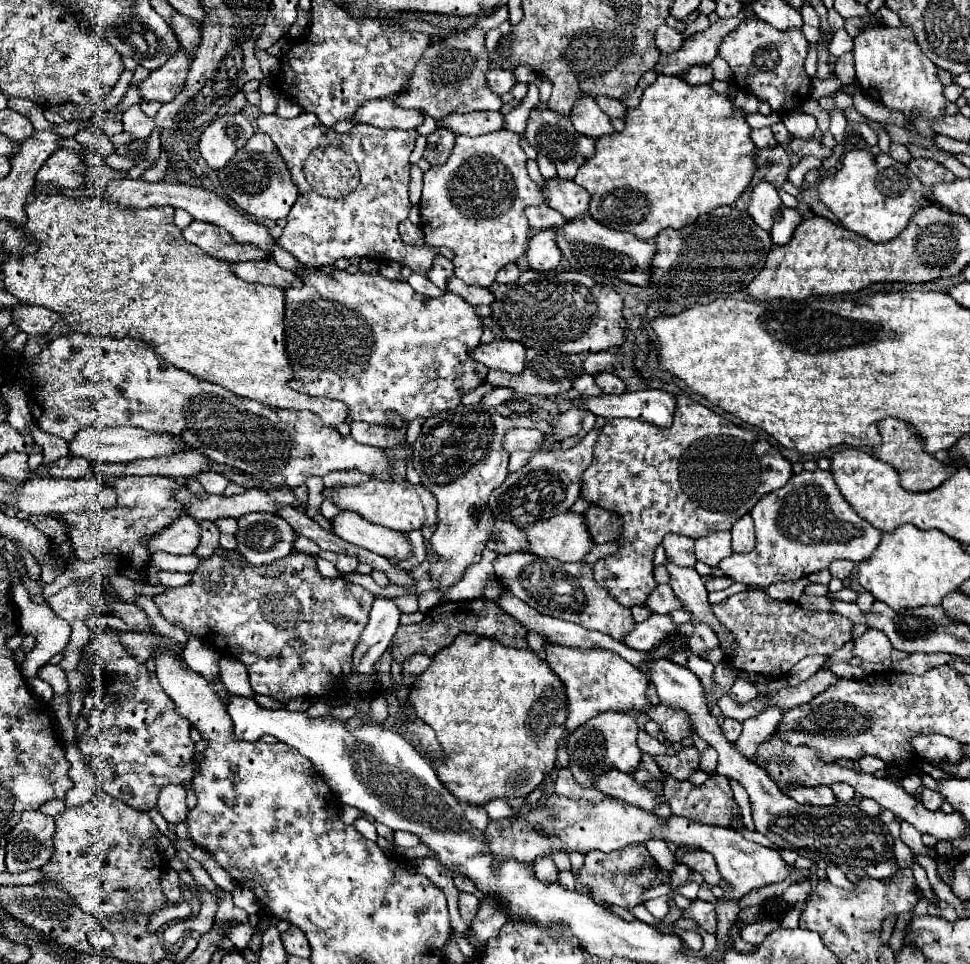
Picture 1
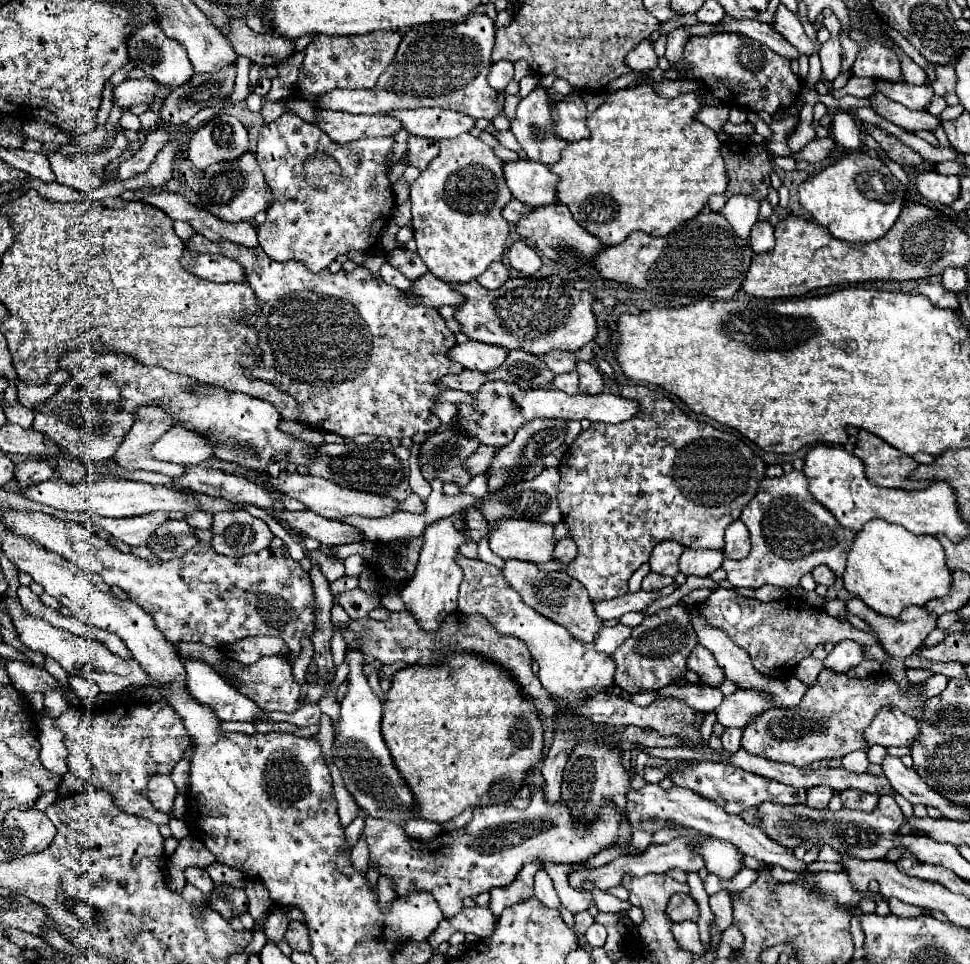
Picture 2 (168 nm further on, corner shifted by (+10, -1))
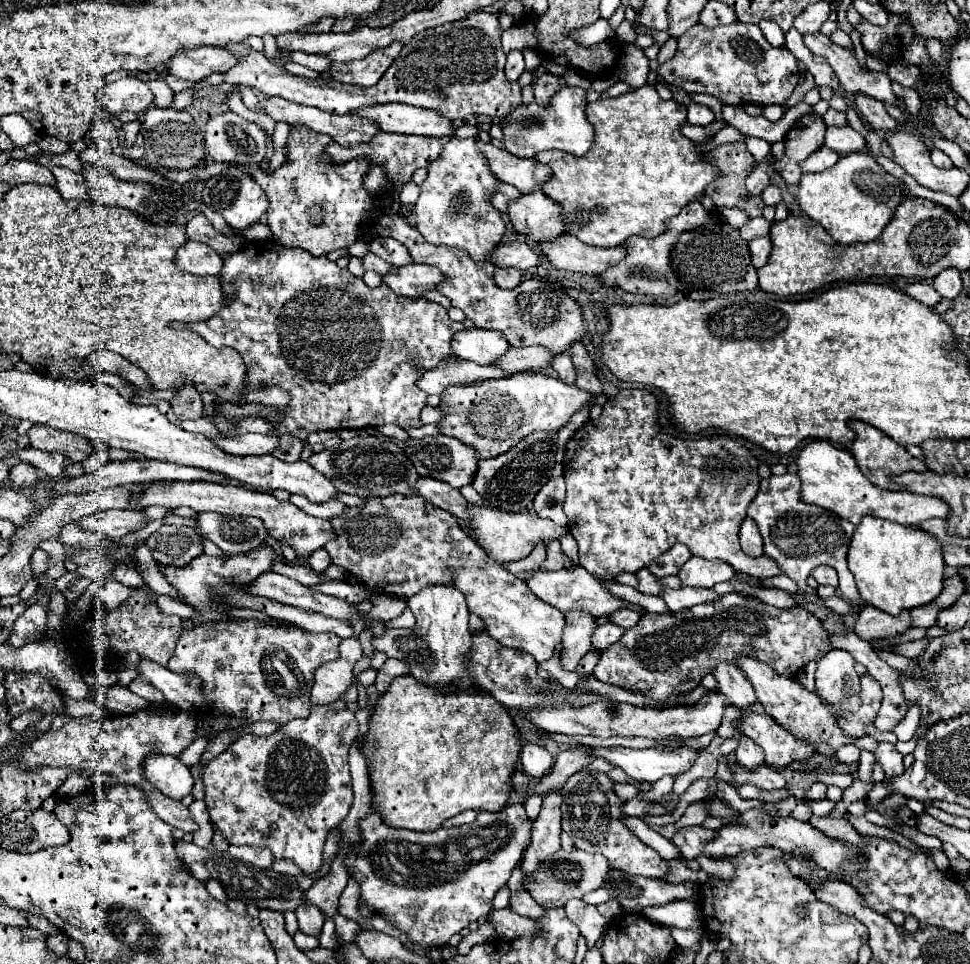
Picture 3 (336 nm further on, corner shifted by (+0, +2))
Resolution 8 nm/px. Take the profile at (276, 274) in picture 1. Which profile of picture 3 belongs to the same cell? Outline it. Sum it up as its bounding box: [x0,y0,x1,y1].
[174,241,222,275]

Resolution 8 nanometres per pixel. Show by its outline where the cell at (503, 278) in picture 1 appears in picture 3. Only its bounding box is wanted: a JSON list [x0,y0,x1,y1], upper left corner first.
[494,269,522,289]

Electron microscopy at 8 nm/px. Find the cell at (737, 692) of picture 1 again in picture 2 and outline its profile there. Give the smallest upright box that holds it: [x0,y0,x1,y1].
[660,684,724,710]

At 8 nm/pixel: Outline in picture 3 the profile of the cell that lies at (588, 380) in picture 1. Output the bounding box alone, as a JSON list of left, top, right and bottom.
[554,351,576,383]

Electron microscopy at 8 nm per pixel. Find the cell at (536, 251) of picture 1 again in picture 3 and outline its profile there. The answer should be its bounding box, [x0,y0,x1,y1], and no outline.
[490,241,538,269]

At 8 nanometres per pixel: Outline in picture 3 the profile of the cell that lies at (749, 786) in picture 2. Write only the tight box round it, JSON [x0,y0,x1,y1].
[584,747,698,781]

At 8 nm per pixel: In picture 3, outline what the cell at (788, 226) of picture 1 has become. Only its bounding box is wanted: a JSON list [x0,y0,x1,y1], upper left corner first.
[748,237,772,269]

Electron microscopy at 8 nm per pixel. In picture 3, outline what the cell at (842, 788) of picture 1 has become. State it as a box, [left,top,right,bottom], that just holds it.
[802,783,826,801]

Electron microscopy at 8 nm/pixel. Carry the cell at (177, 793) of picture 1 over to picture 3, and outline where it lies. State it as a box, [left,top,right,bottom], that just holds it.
[142,755,194,799]

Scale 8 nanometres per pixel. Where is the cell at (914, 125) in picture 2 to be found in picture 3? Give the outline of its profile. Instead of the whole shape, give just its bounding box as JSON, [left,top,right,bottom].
[804,33,900,105]

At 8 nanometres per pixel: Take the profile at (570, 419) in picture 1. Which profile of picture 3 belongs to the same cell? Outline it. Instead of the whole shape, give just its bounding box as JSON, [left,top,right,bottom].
[472,431,556,513]

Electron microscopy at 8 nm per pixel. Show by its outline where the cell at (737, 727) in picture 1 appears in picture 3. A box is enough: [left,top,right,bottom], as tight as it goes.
[736,737,764,771]

